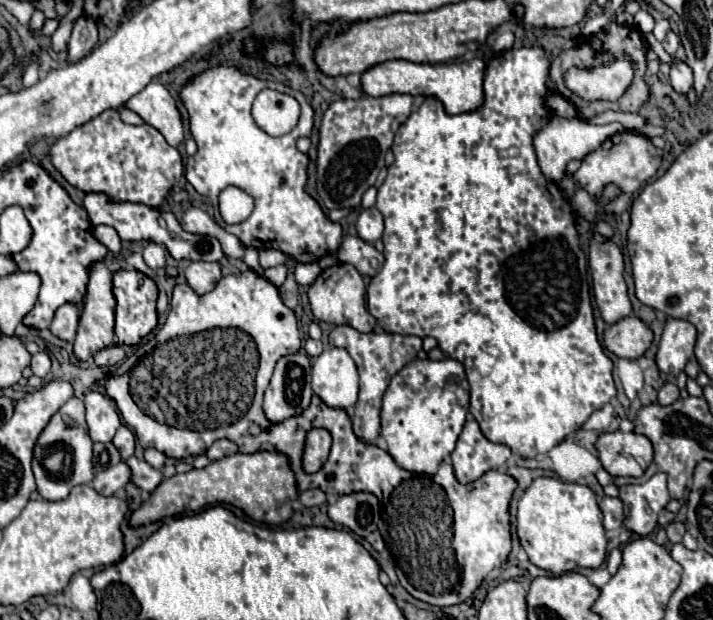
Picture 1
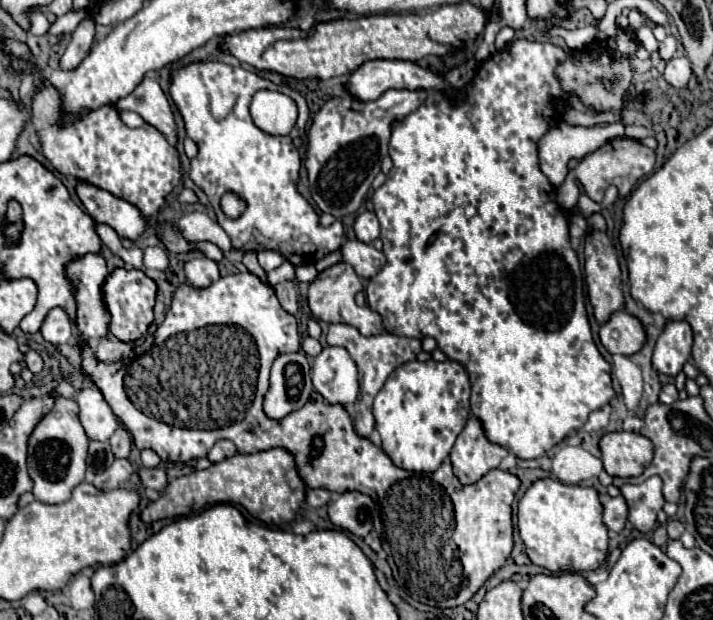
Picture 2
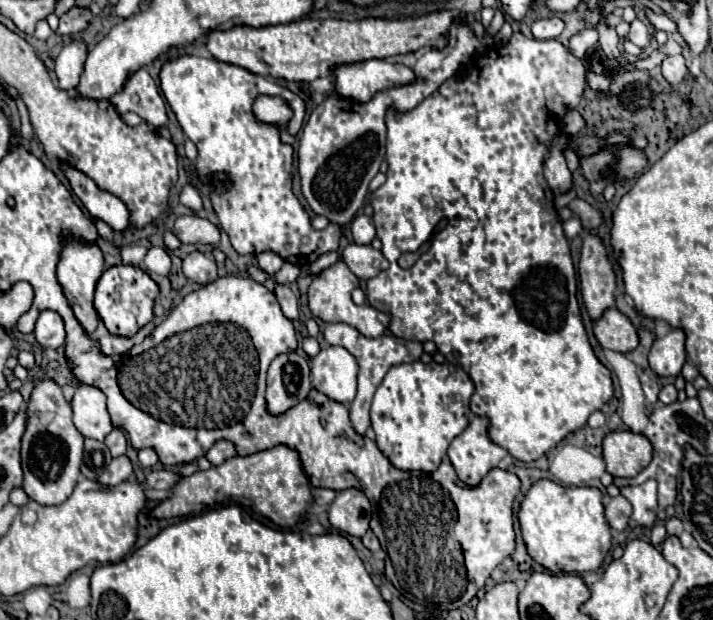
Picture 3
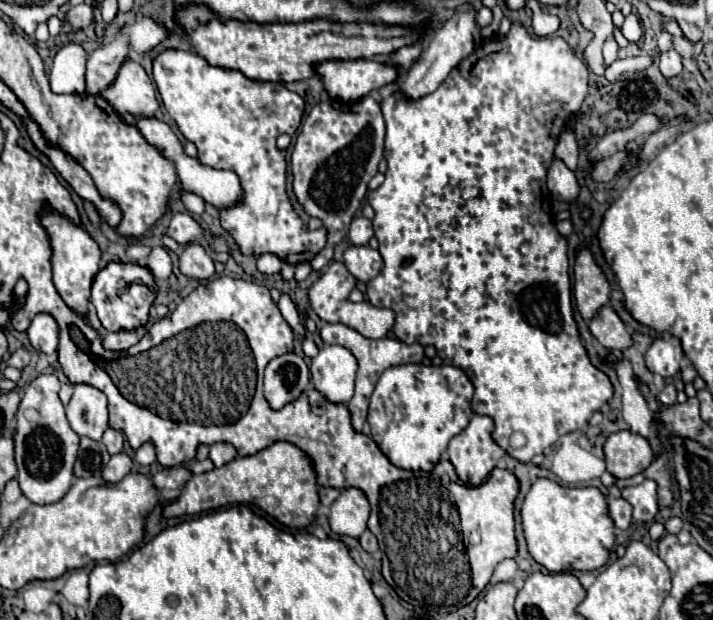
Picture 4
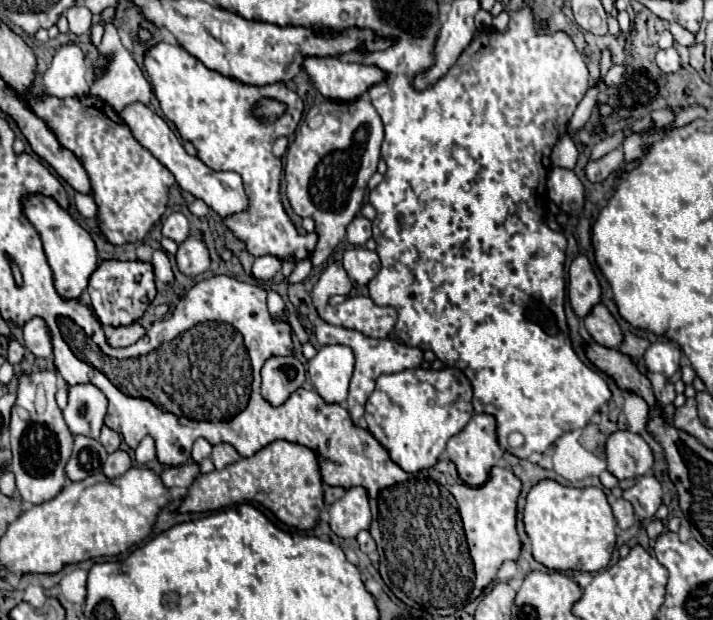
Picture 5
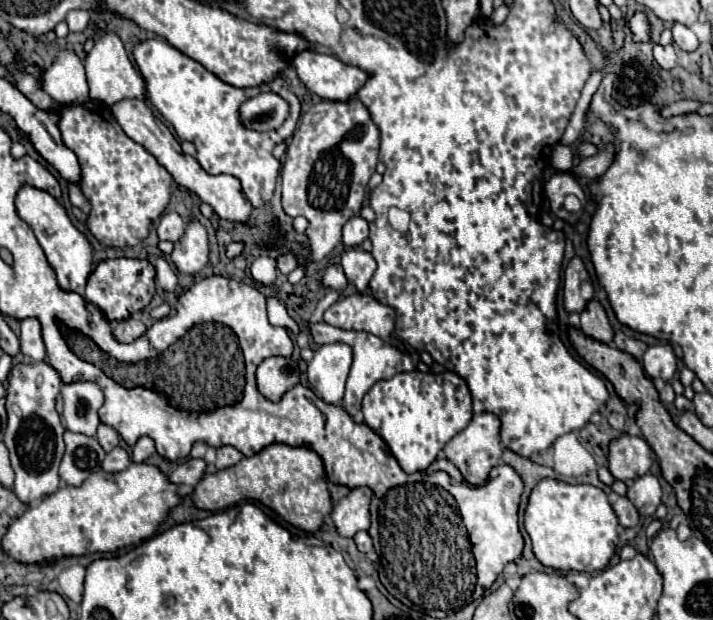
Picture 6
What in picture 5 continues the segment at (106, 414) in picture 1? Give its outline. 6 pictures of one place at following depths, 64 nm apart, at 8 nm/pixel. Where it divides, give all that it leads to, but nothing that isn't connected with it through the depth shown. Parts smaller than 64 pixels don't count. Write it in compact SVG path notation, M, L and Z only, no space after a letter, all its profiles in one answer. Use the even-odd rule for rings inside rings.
M94 384L70 386L68 406L64 408L64 420L70 432L98 440L104 426L106 406L106 396Z

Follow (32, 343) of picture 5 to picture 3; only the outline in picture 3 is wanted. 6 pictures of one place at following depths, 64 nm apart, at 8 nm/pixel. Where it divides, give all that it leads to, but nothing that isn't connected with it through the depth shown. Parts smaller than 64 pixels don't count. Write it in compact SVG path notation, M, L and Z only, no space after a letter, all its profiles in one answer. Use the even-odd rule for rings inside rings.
M44 310L36 320L34 336L42 346L48 346L48 348L64 346L66 330L64 330L64 320L60 320L60 314L52 310Z

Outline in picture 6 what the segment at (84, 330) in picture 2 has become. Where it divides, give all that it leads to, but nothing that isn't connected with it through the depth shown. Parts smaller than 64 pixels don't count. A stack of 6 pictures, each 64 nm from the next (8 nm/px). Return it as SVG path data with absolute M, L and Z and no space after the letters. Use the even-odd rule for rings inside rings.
M24 186L18 196L16 196L16 210L18 216L34 230L40 246L46 252L46 258L50 262L50 266L56 272L58 284L62 290L66 292L76 292L76 288L84 286L90 272L94 270L92 264L92 244L88 242L88 238L72 224L72 220L68 218L66 210L60 206L60 202L50 196L44 190L32 188L32 186Z

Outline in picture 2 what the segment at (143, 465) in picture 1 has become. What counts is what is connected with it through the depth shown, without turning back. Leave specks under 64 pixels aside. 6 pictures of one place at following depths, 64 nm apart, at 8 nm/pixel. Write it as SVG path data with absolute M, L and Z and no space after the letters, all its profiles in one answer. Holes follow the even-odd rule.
M138 468L138 476L144 488L152 488L152 490L162 490L166 486L166 472L162 468Z

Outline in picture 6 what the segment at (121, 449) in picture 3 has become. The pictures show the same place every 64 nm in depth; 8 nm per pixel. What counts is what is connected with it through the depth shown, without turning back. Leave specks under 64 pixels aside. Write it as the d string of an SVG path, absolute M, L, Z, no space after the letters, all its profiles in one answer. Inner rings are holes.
M100 424L100 428L98 428L98 442L100 442L100 446L106 452L110 452L110 450L114 450L118 446L120 436L118 436L118 432L114 428L110 428L106 424Z

